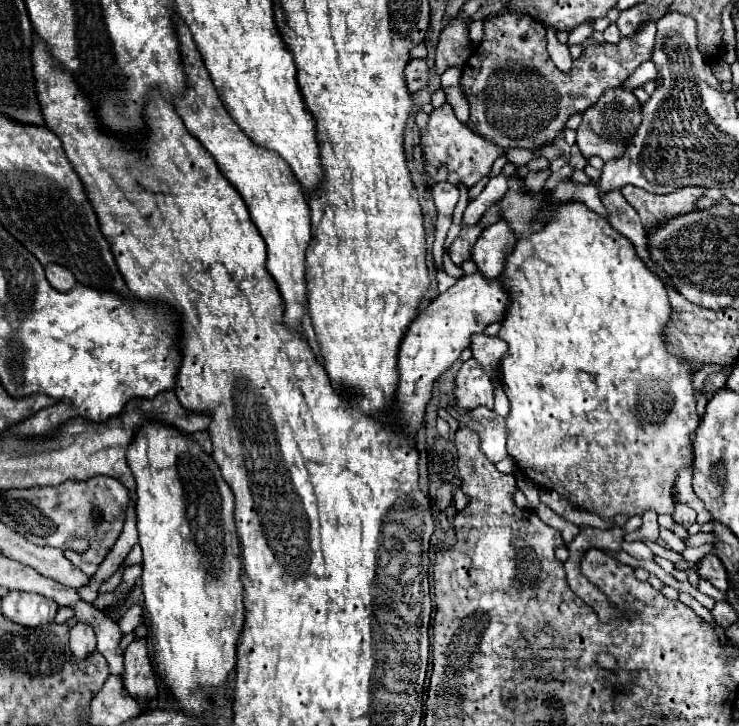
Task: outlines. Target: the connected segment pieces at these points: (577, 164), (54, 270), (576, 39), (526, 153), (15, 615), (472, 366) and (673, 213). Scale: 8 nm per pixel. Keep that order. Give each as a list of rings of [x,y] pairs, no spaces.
[[[577,145],[571,147],[569,164],[575,170],[583,170],[588,164],[588,161],[581,155]]]
[[[48,264],[46,266],[46,278],[48,278],[48,282],[54,286],[54,288],[58,288],[58,290],[70,290],[74,284],[76,284],[76,280],[74,280],[74,276],[70,274],[70,270],[66,270],[66,268],[62,268],[62,266],[58,266],[58,264]]]
[[[585,22],[569,33],[567,45],[582,44],[593,33],[592,23]]]
[[[508,150],[504,156],[506,156],[506,160],[508,160],[510,164],[514,164],[514,166],[524,166],[526,160],[532,160],[532,158],[534,158],[534,152],[530,152],[530,150]]]
[[[12,590],[8,596],[2,598],[2,614],[12,622],[22,626],[44,626],[54,620],[58,612],[58,604],[50,598],[44,598],[34,592],[16,592]]]
[[[472,358],[466,360],[456,378],[454,378],[454,398],[456,406],[462,410],[472,410],[476,406],[492,408],[494,394],[492,394],[492,382],[484,370],[480,370],[478,362]]]
[[[622,186],[620,188],[622,196],[628,200],[628,204],[638,212],[644,230],[650,232],[654,226],[660,226],[662,222],[694,212],[698,210],[696,202],[698,198],[704,196],[706,188],[702,186],[686,186],[686,188],[678,188],[672,194],[666,196],[654,196],[646,190],[634,188],[634,186]]]

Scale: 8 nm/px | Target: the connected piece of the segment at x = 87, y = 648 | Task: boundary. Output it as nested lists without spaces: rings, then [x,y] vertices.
[[[76,624],[70,630],[70,648],[76,658],[86,658],[90,652],[96,650],[96,634],[88,624]]]

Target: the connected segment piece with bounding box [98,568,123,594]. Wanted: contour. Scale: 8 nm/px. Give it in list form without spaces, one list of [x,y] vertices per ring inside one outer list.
[[[119,568],[106,582],[100,586],[98,593],[103,594],[114,591],[122,582],[122,576],[123,570],[120,570]]]

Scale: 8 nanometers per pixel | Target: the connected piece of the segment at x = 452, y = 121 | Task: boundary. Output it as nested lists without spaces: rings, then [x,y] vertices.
[[[444,104],[438,110],[432,110],[428,126],[422,130],[420,146],[422,146],[424,158],[430,166],[434,166],[434,168],[444,166],[448,170],[448,182],[454,186],[466,186],[466,188],[472,188],[476,182],[480,182],[484,176],[488,176],[494,160],[502,152],[498,146],[492,146],[492,142],[480,138],[470,128],[466,128],[466,124],[462,124],[454,116],[450,104]]]

